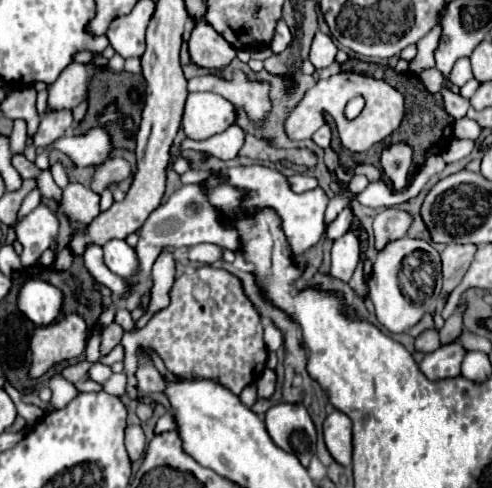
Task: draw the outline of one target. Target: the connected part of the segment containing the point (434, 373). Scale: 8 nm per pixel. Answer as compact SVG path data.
M459 340L451 344L443 344L435 352L425 354L419 368L429 380L443 380L443 378L457 378L461 362L465 358L467 350Z

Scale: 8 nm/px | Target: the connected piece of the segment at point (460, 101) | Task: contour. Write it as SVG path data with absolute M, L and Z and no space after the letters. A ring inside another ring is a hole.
M447 86L441 88L441 96L443 96L443 102L445 102L446 112L449 112L455 120L463 118L467 114L467 110L469 110L469 100L467 98L463 98L461 94L453 92Z

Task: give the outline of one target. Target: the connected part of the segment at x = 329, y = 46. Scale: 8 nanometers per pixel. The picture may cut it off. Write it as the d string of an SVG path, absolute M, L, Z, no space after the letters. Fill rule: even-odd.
M317 32L311 44L311 54L309 54L309 60L313 62L313 66L327 68L335 62L335 56L337 56L337 46L333 44L333 40L327 34Z

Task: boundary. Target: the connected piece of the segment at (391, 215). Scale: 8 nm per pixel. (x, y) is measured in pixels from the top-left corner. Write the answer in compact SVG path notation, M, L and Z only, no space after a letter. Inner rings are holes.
M385 208L383 212L379 212L375 222L373 222L377 250L381 250L387 242L391 242L395 238L407 236L407 230L411 228L411 224L413 224L413 218L405 210Z

